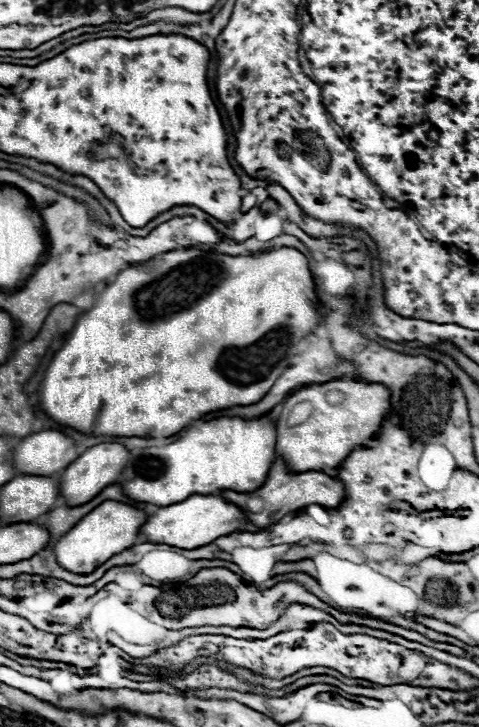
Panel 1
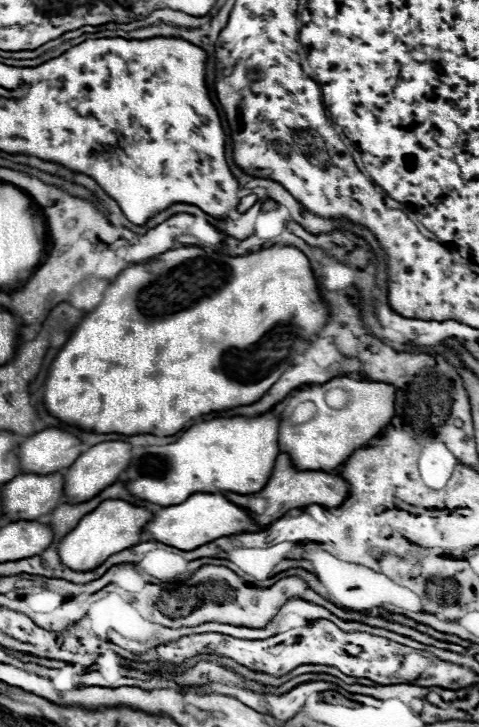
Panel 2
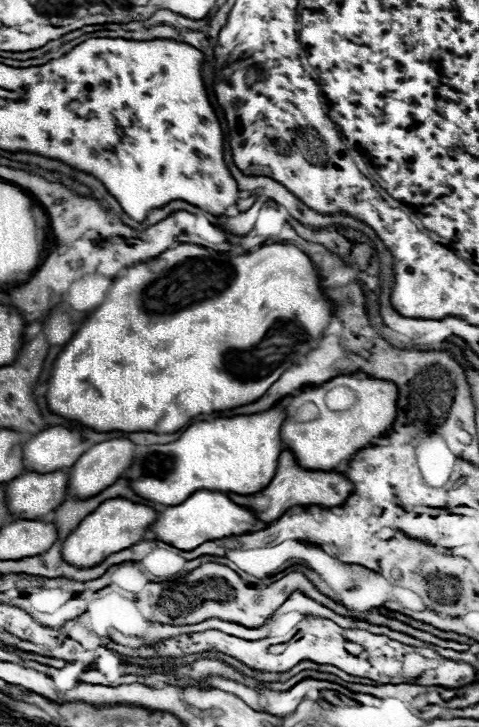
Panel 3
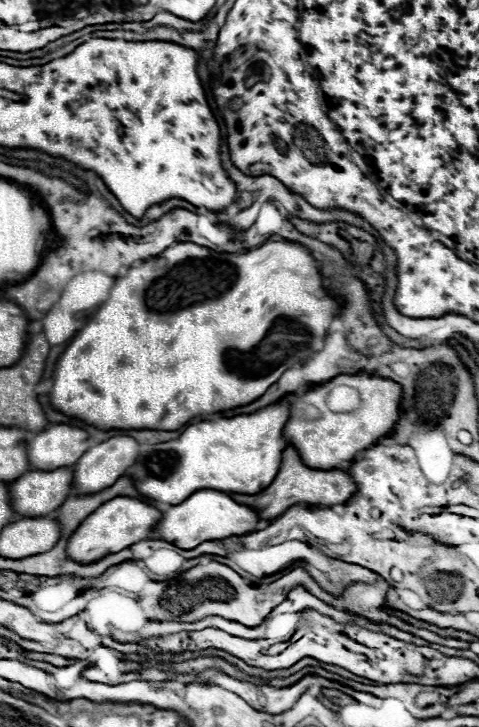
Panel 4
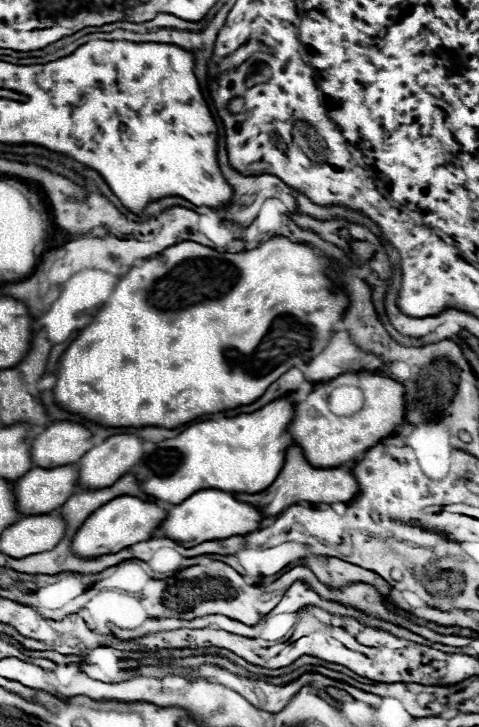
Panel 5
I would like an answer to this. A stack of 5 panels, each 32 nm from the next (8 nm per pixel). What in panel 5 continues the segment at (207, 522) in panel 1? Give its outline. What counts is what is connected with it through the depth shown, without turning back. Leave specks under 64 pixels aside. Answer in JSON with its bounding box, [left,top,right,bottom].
[158,490,262,548]

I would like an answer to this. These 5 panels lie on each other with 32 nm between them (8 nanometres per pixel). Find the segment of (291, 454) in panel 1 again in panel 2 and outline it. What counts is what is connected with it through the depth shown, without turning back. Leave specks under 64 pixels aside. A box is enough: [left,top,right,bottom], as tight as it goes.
[280,376,396,472]

